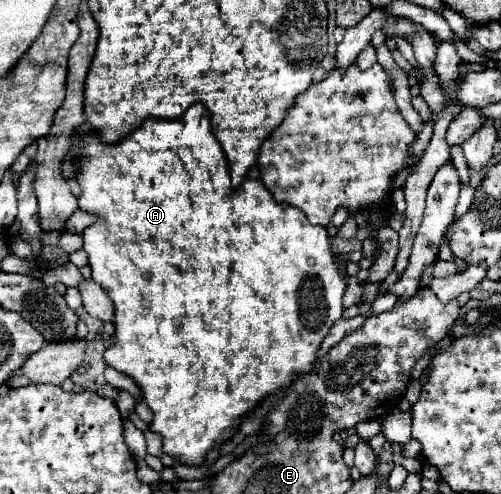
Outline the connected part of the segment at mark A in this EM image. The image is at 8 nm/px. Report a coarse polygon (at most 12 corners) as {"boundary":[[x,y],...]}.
{"boundary":[[211,115],[77,131],[81,233],[201,465],[341,317],[327,231]]}

